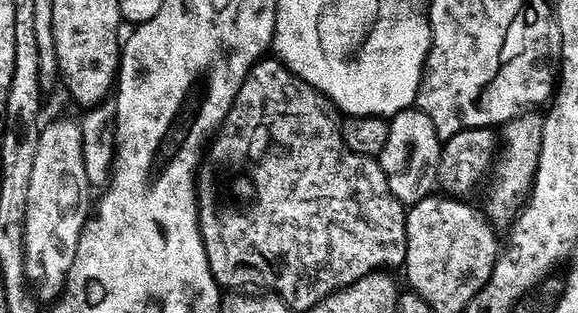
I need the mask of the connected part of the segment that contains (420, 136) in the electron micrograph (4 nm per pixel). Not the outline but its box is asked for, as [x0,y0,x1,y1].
[377,107,443,207]

